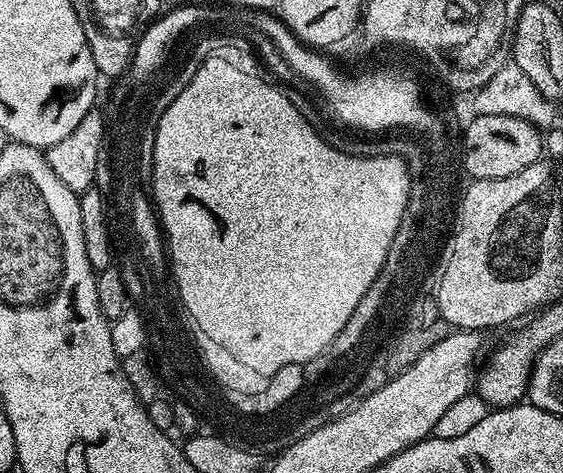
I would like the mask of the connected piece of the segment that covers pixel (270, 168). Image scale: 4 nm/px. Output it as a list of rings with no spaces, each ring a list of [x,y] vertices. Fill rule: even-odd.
[[[212,54],[207,57],[202,66],[196,72],[190,73],[187,85],[181,94],[177,94],[172,104],[160,116],[159,124],[155,127],[155,145],[153,146],[152,156],[152,172],[149,185],[150,195],[153,197],[153,207],[158,215],[158,222],[161,225],[162,235],[165,237],[165,248],[169,253],[170,275],[173,277],[173,285],[179,292],[179,300],[186,308],[187,314],[199,317],[199,322],[206,326],[207,330],[215,336],[215,340],[220,340],[226,348],[231,348],[231,352],[246,358],[249,364],[255,368],[259,368],[264,374],[273,374],[276,367],[281,370],[286,364],[307,364],[308,360],[320,353],[322,343],[326,343],[329,339],[330,332],[341,330],[347,322],[350,315],[357,309],[357,304],[361,302],[361,298],[373,286],[374,280],[378,277],[379,272],[383,268],[386,261],[387,251],[390,250],[390,244],[397,234],[398,227],[401,226],[402,215],[405,214],[406,204],[409,202],[410,196],[410,171],[407,168],[407,161],[402,155],[381,157],[363,157],[352,156],[342,147],[334,148],[327,140],[319,137],[320,129],[315,127],[306,120],[302,114],[298,112],[297,106],[290,101],[286,91],[282,87],[274,88],[267,80],[262,80],[259,76],[254,76],[251,72],[246,72],[243,68],[238,68],[235,64],[230,64],[223,54]]]

